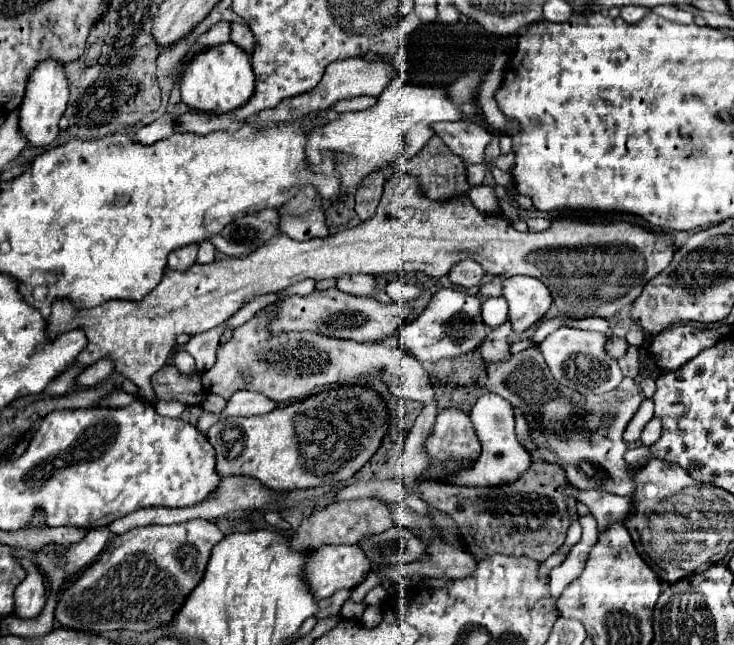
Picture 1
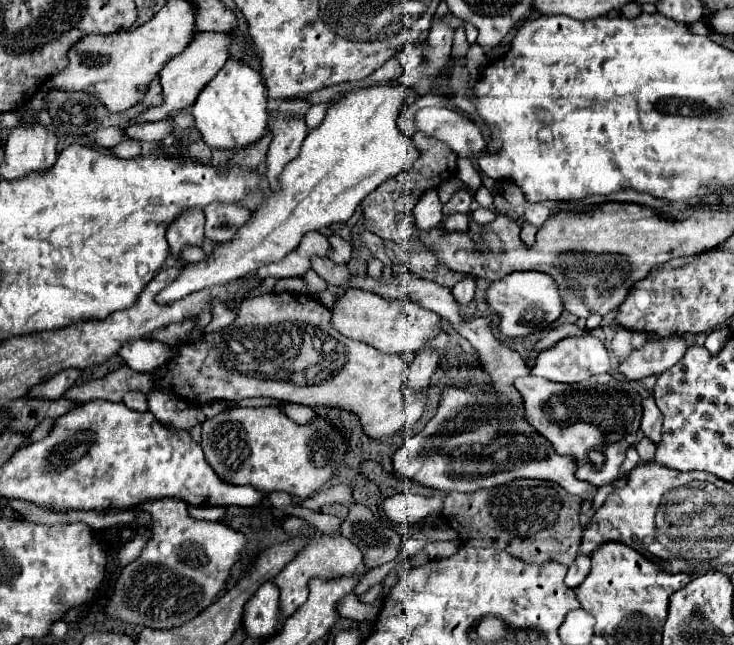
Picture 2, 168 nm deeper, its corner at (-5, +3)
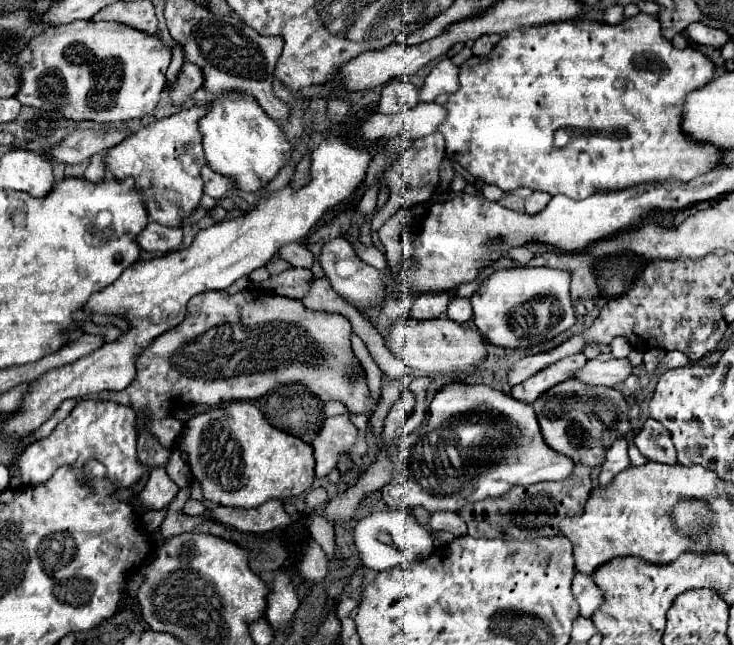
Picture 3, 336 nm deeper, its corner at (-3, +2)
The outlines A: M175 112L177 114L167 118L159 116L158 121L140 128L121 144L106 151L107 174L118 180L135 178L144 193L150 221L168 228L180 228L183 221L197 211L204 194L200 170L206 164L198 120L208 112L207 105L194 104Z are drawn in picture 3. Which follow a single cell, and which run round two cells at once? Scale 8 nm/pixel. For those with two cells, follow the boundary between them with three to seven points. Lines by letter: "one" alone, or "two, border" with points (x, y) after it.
A: one

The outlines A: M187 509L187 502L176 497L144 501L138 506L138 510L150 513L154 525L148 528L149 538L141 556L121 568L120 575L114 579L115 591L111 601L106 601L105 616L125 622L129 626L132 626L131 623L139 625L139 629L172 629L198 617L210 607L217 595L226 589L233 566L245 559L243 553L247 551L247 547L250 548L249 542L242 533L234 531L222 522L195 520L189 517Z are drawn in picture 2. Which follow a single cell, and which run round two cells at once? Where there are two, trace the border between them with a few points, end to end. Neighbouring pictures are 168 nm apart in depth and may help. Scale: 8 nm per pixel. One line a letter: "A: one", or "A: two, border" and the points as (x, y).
A: one

